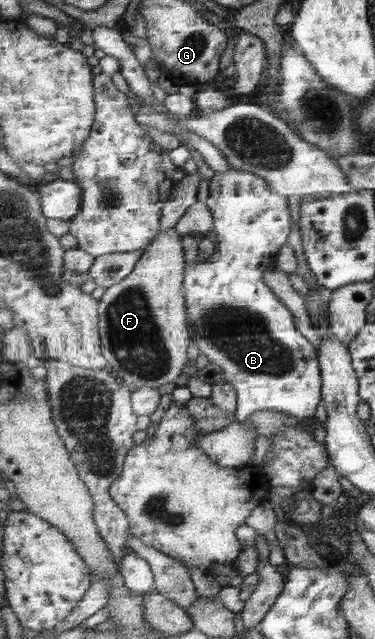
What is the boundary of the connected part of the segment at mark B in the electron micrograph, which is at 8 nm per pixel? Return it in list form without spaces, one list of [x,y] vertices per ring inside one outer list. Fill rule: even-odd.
[[[230,169],[222,173],[217,173],[210,180],[209,197],[205,201],[210,207],[212,215],[214,215],[214,233],[216,236],[216,250],[214,254],[208,258],[204,258],[201,254],[197,256],[197,262],[194,266],[186,267],[186,276],[184,276],[184,290],[186,296],[186,305],[188,307],[188,319],[192,323],[194,329],[194,343],[196,343],[202,355],[207,356],[207,361],[218,365],[223,370],[223,379],[230,381],[236,391],[238,391],[238,410],[236,420],[244,423],[250,417],[256,415],[257,411],[271,410],[272,412],[284,412],[292,414],[298,419],[304,419],[308,422],[315,421],[316,409],[323,400],[323,373],[320,367],[318,352],[314,349],[314,345],[306,340],[306,337],[296,329],[296,321],[292,311],[276,297],[276,293],[266,285],[264,281],[264,271],[268,271],[271,267],[276,267],[276,257],[280,253],[280,249],[286,245],[288,237],[292,235],[292,211],[290,211],[290,201],[288,197],[272,191],[268,182],[260,177],[259,174],[248,173],[247,170]]]

